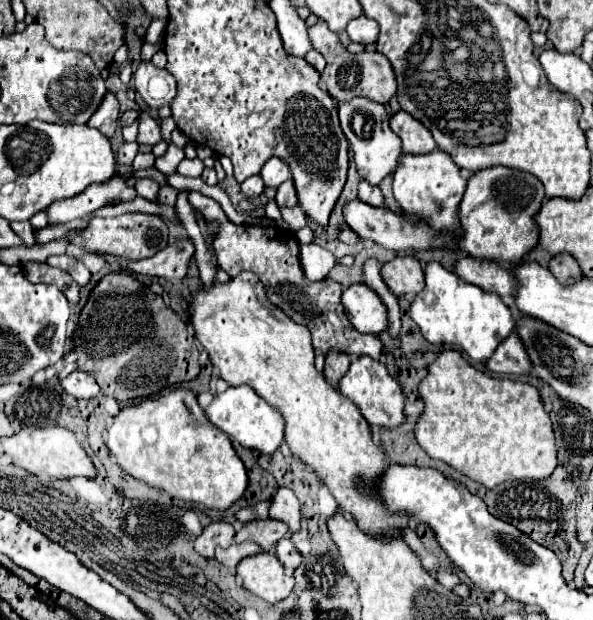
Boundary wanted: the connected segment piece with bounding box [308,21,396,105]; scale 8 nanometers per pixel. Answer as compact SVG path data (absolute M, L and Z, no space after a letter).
M318 21L314 27L310 27L308 37L310 37L312 49L322 53L326 59L326 67L322 71L322 83L326 85L326 91L332 99L342 103L342 101L348 101L354 97L366 97L380 105L386 105L396 95L394 71L384 55L368 53L368 51L358 53L358 55L348 53L346 47L340 43L338 35L332 33L324 21Z

